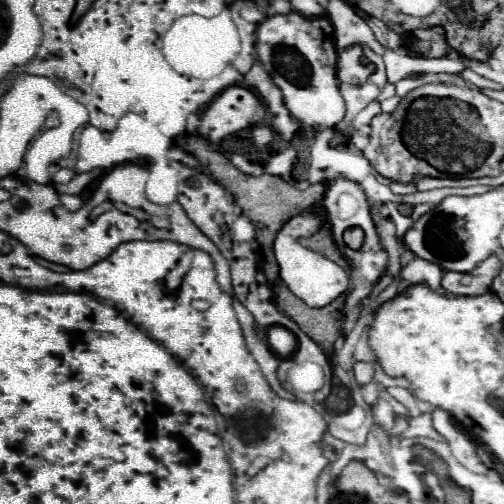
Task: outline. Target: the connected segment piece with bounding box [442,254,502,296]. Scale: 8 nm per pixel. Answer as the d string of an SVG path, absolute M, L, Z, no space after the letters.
M496 254L488 256L478 268L472 272L446 272L442 278L442 288L452 296L480 296L490 292L492 280L500 274L500 260Z

